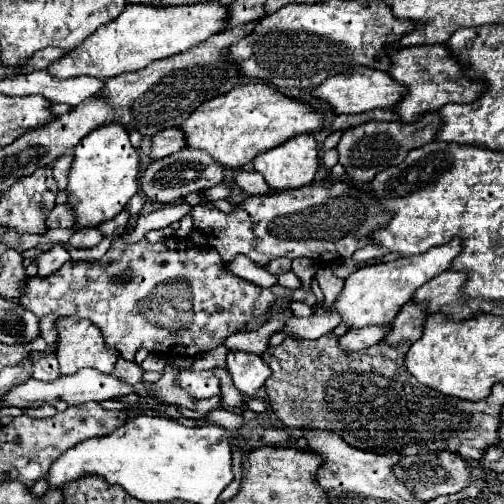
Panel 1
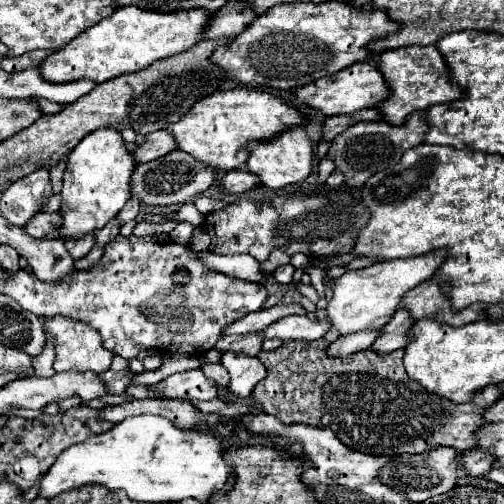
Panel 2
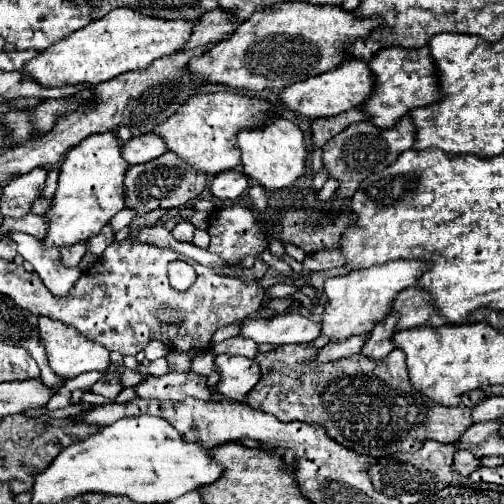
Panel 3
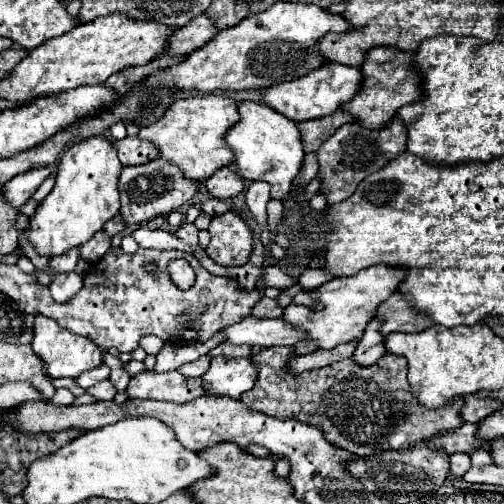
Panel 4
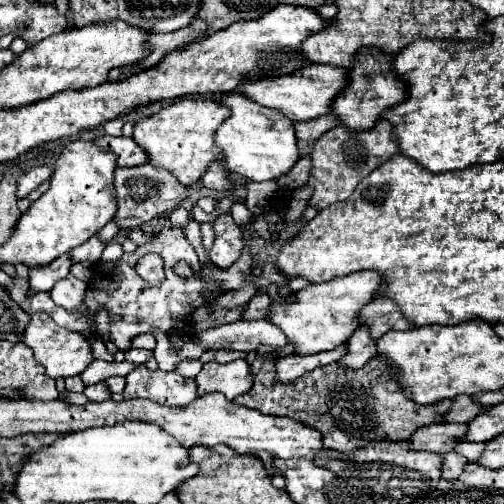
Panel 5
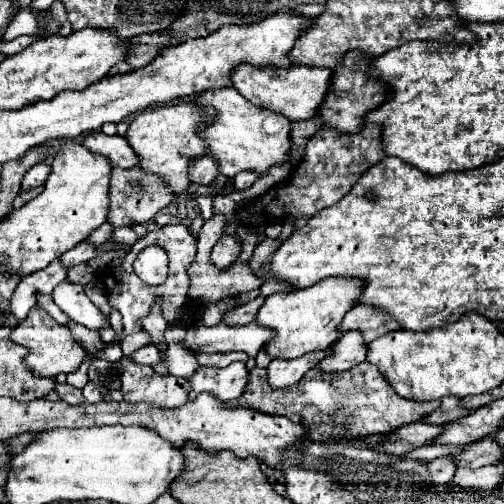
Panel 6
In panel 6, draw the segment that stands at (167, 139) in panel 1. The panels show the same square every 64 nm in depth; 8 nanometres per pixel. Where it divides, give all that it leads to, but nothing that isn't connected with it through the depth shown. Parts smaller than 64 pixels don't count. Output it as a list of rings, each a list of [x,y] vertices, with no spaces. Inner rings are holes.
[[[94,132],[82,138],[82,144],[104,158],[110,160],[112,168],[132,168],[136,166],[136,154],[132,154],[132,148],[128,148],[128,142],[122,136],[106,136],[104,132]]]

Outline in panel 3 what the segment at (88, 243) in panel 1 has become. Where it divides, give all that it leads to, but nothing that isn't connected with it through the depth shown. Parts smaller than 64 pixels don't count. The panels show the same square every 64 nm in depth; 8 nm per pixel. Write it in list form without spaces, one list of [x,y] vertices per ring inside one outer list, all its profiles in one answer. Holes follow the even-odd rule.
[[[74,244],[72,248],[64,248],[64,252],[60,252],[60,264],[68,268],[78,266],[82,256],[84,256],[84,244]]]

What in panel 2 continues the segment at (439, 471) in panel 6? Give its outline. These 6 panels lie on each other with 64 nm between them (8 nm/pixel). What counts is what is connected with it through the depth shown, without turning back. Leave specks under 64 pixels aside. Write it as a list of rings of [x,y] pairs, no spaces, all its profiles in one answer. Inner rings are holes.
[[[470,450],[470,452],[462,452],[460,454],[460,462],[462,462],[462,468],[466,470],[466,474],[470,476],[480,476],[484,472],[488,472],[492,468],[492,460],[494,456],[490,454],[480,454],[478,450]]]

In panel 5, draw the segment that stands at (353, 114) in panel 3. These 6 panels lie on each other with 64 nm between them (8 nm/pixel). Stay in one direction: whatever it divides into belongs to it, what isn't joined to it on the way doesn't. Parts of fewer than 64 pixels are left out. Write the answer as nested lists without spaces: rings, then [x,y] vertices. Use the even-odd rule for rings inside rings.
[[[324,114],[324,116],[308,120],[308,122],[296,122],[296,140],[298,140],[300,156],[310,154],[312,144],[318,140],[318,136],[328,132],[328,128],[332,128],[336,124],[338,124],[338,120],[332,118],[332,114]]]

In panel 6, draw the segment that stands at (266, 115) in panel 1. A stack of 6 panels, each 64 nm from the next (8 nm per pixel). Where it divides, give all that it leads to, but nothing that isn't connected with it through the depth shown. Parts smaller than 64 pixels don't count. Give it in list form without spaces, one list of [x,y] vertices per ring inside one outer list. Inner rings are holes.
[[[178,100],[162,108],[140,112],[130,122],[128,132],[126,132],[126,140],[138,156],[138,168],[160,176],[174,192],[184,192],[190,184],[188,172],[186,172],[188,160],[192,156],[208,154],[202,140],[194,132],[202,120],[204,120],[204,110],[186,100]]]

